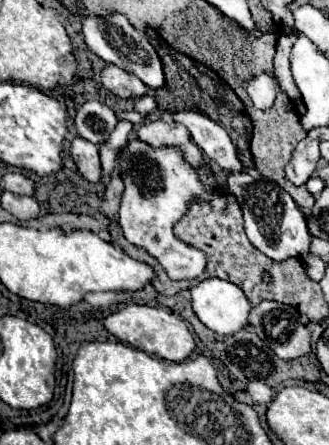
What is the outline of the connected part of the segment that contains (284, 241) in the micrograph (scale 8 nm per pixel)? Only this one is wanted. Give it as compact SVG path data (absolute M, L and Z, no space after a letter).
M249 173L229 175L227 189L231 195L237 197L243 209L245 233L255 249L259 249L263 255L275 261L283 261L287 257L297 257L297 259L307 257L311 235L307 231L305 215L301 213L301 209L285 189L281 189L275 181L253 177Z

